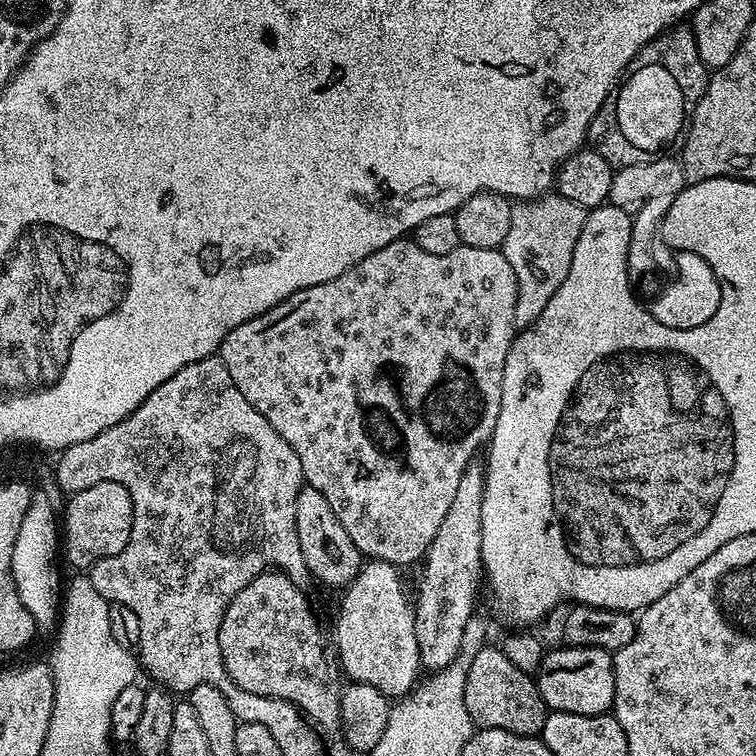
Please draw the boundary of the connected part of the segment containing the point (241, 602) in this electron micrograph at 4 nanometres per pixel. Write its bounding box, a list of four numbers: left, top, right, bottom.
[218,570,342,734]

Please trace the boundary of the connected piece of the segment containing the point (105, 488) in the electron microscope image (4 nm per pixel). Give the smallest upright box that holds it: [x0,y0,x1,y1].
[62,482,134,570]

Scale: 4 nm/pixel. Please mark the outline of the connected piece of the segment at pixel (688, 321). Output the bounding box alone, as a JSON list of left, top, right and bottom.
[626,219,724,332]

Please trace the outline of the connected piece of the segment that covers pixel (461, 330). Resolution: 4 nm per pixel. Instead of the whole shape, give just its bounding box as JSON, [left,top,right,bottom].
[219,238,518,566]

